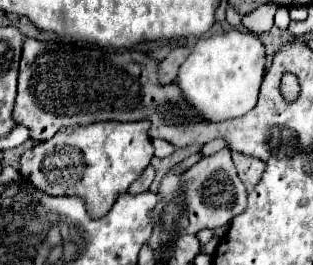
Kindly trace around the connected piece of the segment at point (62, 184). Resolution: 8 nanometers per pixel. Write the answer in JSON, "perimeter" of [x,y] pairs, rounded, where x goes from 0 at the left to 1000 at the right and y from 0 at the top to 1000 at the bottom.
{"perimeter":[[[476,457],[425,464],[291,464],[272,479],[214,479],[169,509],[169,525],[118,540],[67,592],[67,660],[118,713],[157,736],[246,736],[272,743],[291,819],[329,819],[367,751],[412,713],[412,698],[463,645],[489,592],[489,547],[470,509]]]}

